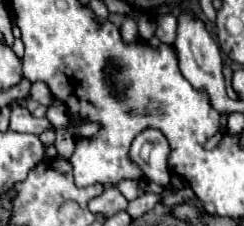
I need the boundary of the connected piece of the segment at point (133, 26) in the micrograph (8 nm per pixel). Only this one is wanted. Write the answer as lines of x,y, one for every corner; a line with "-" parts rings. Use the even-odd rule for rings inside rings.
127,17
127,19
123,21
123,25
121,25
121,35
123,35
123,39
125,39
127,43
137,41
137,23
135,23
133,17

